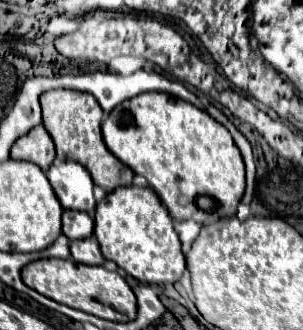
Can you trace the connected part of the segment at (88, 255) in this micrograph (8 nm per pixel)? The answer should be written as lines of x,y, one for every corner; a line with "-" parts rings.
96,236
70,242
70,252
72,252
72,258
80,264
104,264
104,256
100,252

